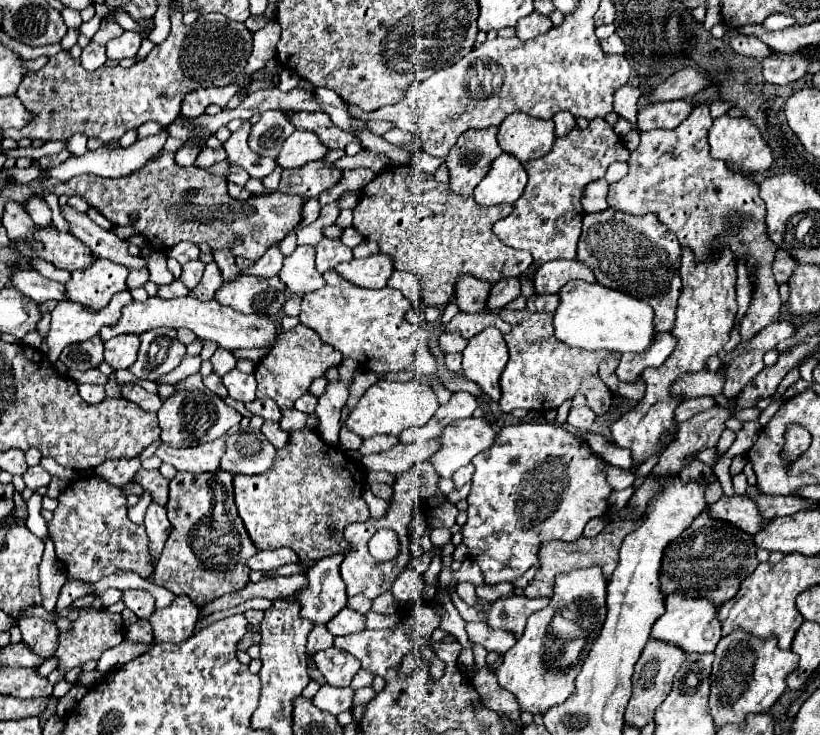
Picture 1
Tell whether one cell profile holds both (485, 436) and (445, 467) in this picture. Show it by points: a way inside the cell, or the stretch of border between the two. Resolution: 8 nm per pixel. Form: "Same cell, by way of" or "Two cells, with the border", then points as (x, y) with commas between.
Same cell, by way of (461, 454)

